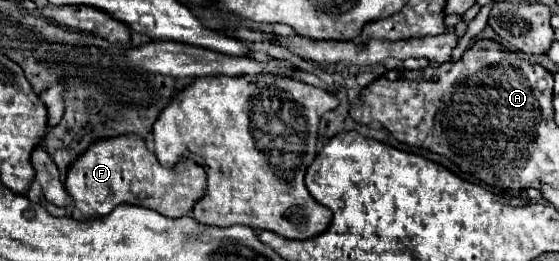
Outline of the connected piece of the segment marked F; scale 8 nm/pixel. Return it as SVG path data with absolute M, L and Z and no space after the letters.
M133 133L91 143L89 149L73 161L65 181L65 189L75 201L73 217L79 221L107 215L121 203L155 209L173 219L183 217L193 209L195 199L203 195L205 185L205 171L195 161L179 159L173 169L163 169L157 157L147 149L145 141Z

